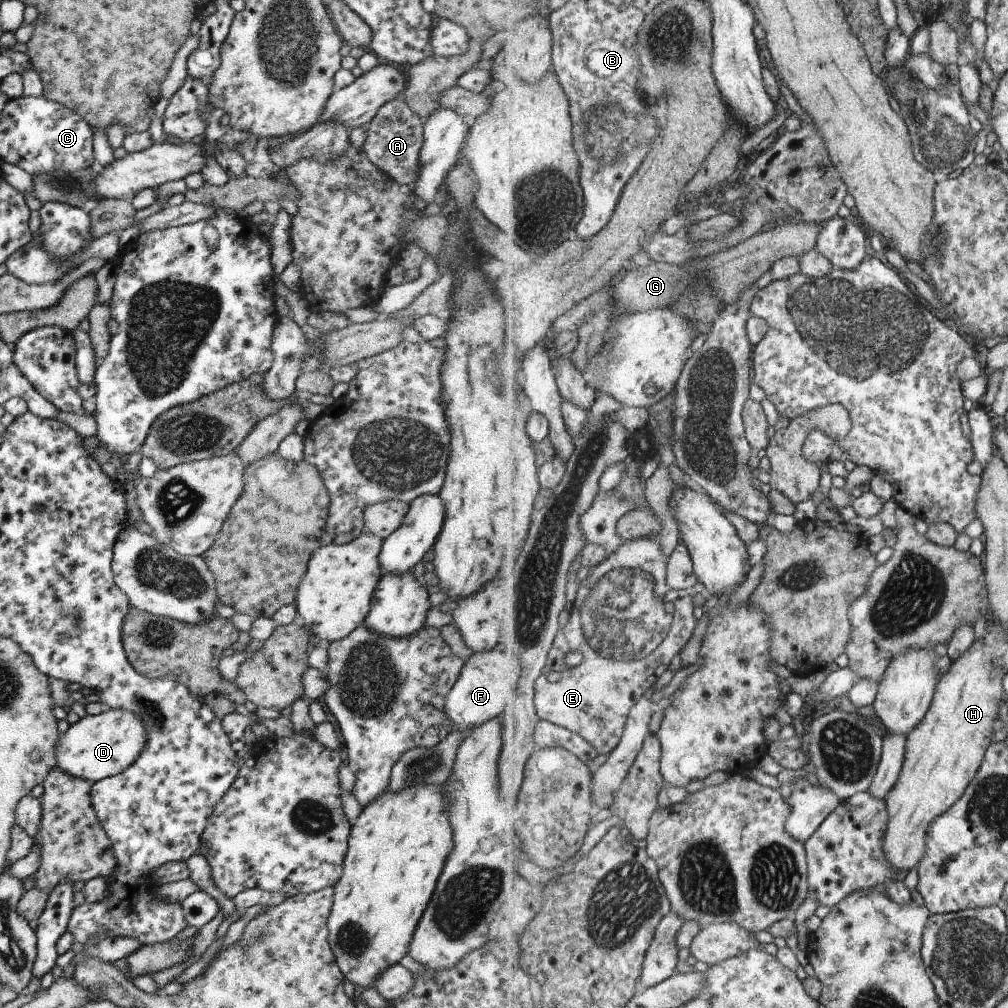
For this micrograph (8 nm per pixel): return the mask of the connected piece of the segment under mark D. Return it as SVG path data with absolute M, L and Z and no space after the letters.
M121 709L103 710L96 715L86 715L77 719L62 734L58 735L54 746L55 768L69 773L71 776L89 781L91 784L105 777L122 773L140 755L147 740L143 721L132 712Z

